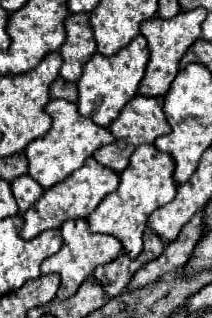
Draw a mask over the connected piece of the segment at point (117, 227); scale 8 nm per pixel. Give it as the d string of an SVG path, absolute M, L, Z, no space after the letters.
M154 144L136 148L130 160L130 166L124 172L120 172L118 190L108 194L98 204L98 208L88 216L90 230L120 238L124 252L132 258L138 258L142 252L142 234L144 234L148 216L176 196L176 186L178 184L174 180L174 160L170 154L156 150Z

